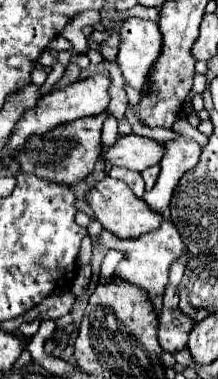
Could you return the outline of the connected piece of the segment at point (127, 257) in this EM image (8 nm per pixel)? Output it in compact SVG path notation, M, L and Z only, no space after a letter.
M167 220L167 224L163 224L157 232L145 234L145 236L141 236L137 240L121 240L121 238L113 236L111 232L103 230L99 238L99 243L109 246L113 250L123 252L123 260L119 262L119 266L115 270L117 280L131 282L131 284L139 286L141 290L145 290L149 294L149 300L153 302L155 310L161 310L165 286L169 282L169 266L171 266L173 260L177 260L177 256L181 256L181 252L185 248L185 244L183 244L177 228L173 228L173 224Z

